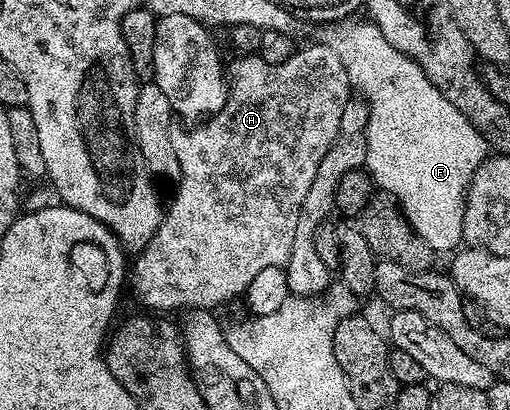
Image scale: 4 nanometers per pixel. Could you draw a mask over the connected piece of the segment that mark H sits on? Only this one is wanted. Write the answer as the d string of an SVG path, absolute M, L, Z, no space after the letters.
M316 43L316 45L311 45L308 49L300 48L295 54L293 54L289 59L285 59L285 63L265 63L265 59L261 59L257 55L239 55L234 58L236 61L229 65L229 84L227 87L227 104L225 106L225 111L220 111L217 113L212 113L210 117L206 118L202 123L196 127L192 133L187 133L182 137L182 135L176 136L175 146L177 147L177 159L181 163L181 171L177 178L177 184L179 184L179 190L175 193L175 198L171 201L171 206L168 204L166 206L165 212L163 214L163 222L159 224L159 229L155 233L155 240L152 244L145 246L141 252L138 254L139 257L135 261L135 266L130 266L129 269L129 285L131 281L131 293L144 305L144 310L155 311L151 309L179 309L182 305L187 306L193 311L211 311L216 307L214 305L223 305L226 301L231 301L235 296L246 294L249 283L253 283L253 279L257 279L257 275L260 271L265 271L266 269L278 269L287 264L287 260L290 257L290 249L293 247L293 235L296 234L297 217L301 212L301 205L305 200L305 195L309 192L309 187L312 186L313 177L317 172L317 167L321 164L321 159L324 158L325 153L329 147L333 146L333 141L337 137L337 129L340 126L341 113L345 110L345 105L347 101L352 100L353 90L351 88L351 80L347 78L347 69L341 63L341 55L337 55L337 51L333 51L333 47L322 43Z

